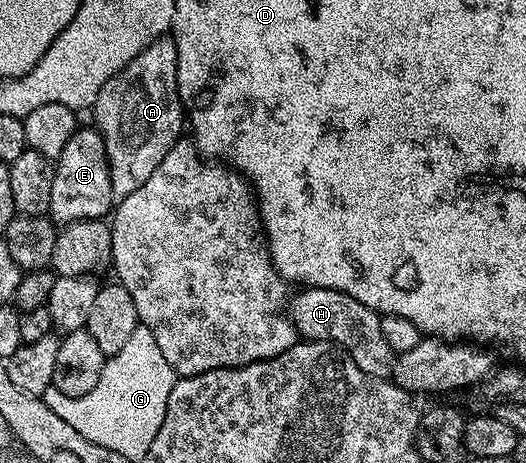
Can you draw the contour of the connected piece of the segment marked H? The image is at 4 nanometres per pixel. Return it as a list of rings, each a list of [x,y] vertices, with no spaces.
[[[303,287],[296,296],[288,300],[288,315],[303,341],[324,340],[335,345],[350,355],[352,362],[364,370],[364,374],[385,380],[394,371],[396,353],[384,342],[384,334],[380,330],[382,316],[373,312],[364,302],[356,302],[348,294],[340,290],[327,288]]]

